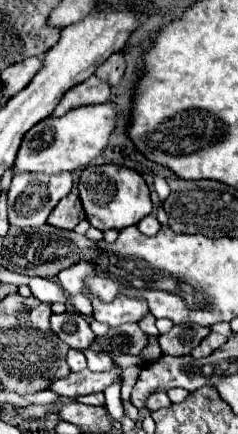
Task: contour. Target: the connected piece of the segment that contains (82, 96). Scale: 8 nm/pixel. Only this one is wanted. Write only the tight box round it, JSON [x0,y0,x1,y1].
[52,76,110,118]

